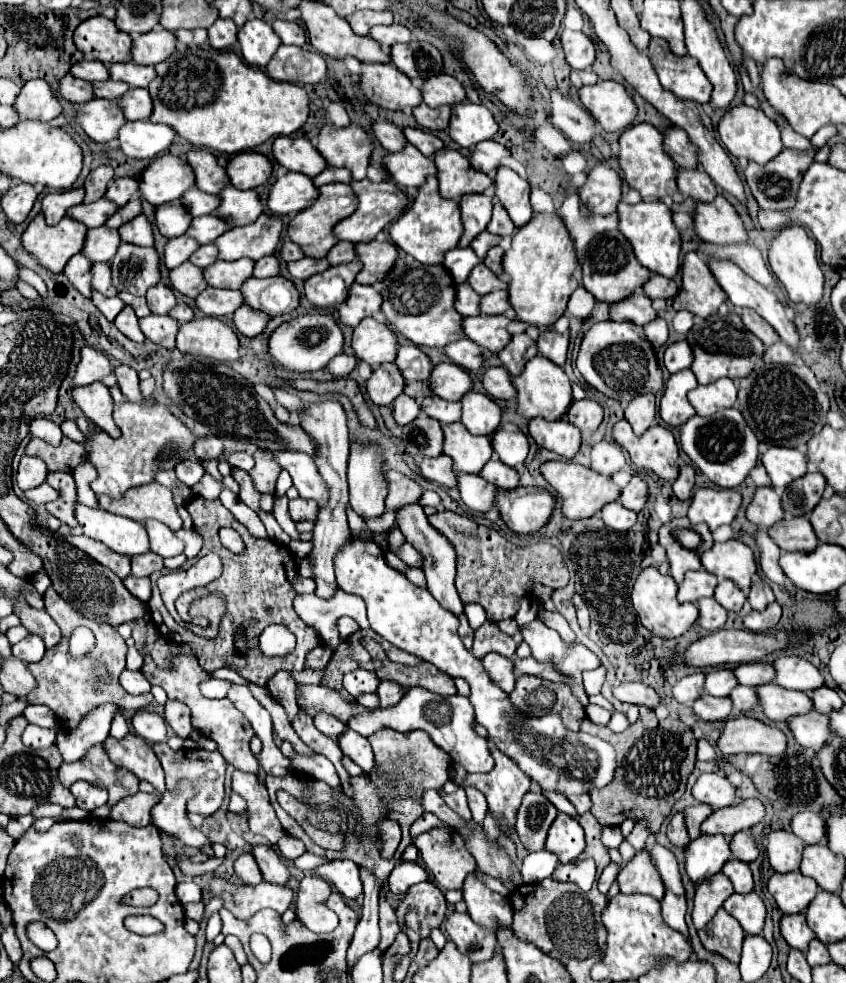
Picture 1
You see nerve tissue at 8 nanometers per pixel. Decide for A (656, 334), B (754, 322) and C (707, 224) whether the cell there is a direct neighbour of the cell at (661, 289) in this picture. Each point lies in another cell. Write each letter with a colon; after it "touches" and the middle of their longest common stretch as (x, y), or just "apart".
A: apart
B: apart
C: apart

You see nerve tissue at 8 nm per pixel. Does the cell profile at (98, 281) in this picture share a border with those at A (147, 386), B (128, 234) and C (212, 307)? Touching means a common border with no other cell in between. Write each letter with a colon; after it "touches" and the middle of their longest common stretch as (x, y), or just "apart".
A: apart
B: apart
C: apart

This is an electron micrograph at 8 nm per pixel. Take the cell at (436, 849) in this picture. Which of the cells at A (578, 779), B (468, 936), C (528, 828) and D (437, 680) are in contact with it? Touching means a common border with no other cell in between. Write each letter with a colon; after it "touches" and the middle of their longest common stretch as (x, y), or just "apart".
A: apart
B: apart
C: apart
D: apart

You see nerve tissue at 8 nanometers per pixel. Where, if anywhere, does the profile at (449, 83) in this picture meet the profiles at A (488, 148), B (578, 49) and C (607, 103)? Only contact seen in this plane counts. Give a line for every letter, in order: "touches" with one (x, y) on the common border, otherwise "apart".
A: apart
B: apart
C: apart

